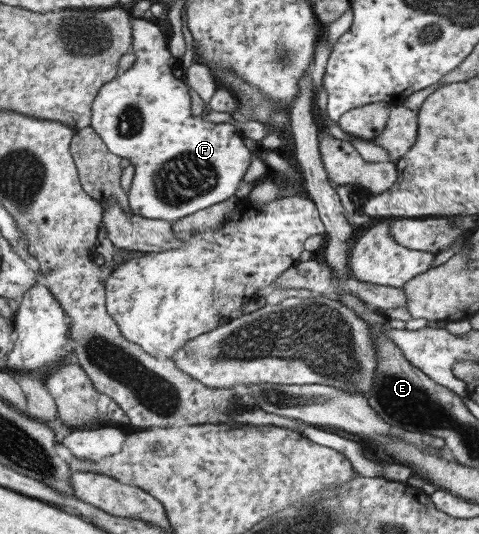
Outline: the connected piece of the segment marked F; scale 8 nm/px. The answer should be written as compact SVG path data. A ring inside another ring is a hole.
M131 18L132 21L132 45L129 52L133 52L136 55L135 61L131 67L128 67L126 71L123 71L119 77L115 77L115 80L105 83L105 85L99 88L97 95L92 103L92 114L90 124L88 125L99 137L103 140L106 148L119 158L127 159L131 165L133 165L133 177L131 185L129 186L129 192L127 194L128 205L131 213L125 213L117 204L109 206L107 210L103 207L103 204L108 199L99 201L102 205L102 213L100 224L104 224L107 229L107 239L111 241L115 248L121 248L126 250L132 250L136 253L151 252L151 251L165 251L166 249L175 249L182 245L183 237L173 238L172 230L170 229L170 223L178 221L190 213L205 209L211 205L221 203L228 197L233 195L239 181L242 180L245 175L245 170L249 167L249 161L251 161L251 152L243 144L243 136L231 123L213 123L204 120L201 116L193 115L191 113L191 103L189 102L189 93L187 87L184 85L183 71L181 68L180 60L169 54L167 48L167 38L159 30L159 27L151 20L143 18L135 19Z

